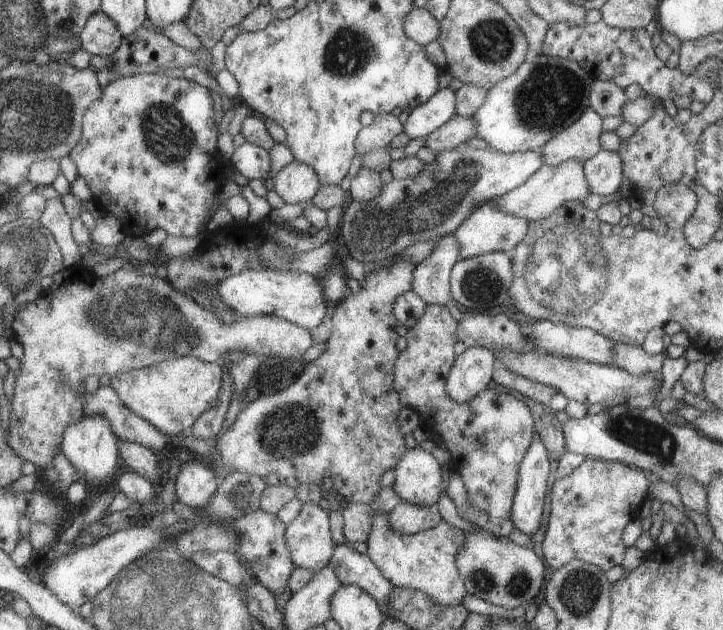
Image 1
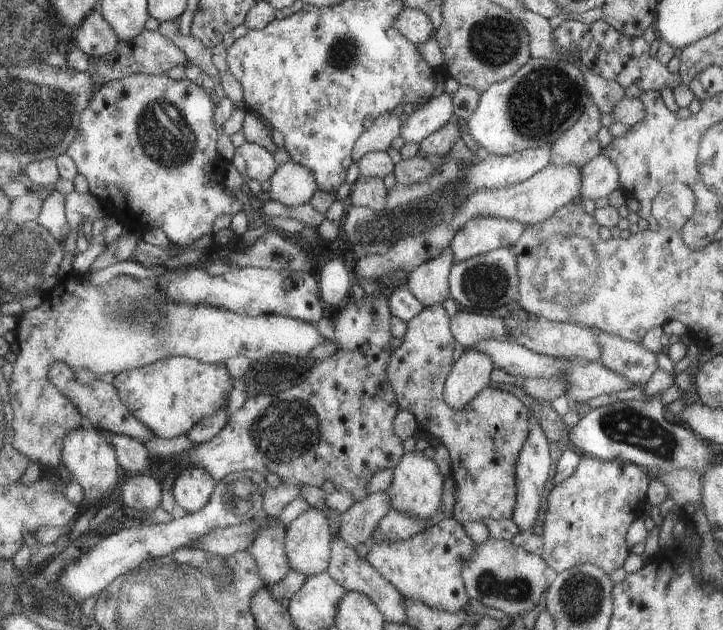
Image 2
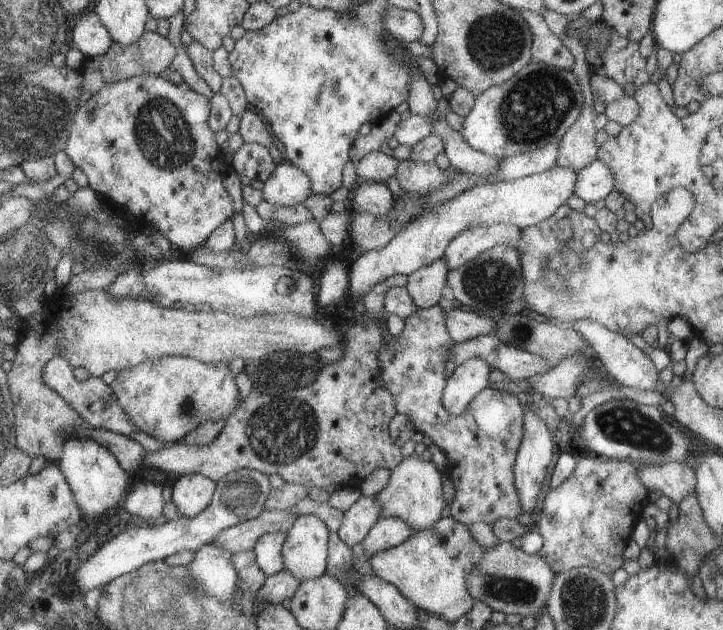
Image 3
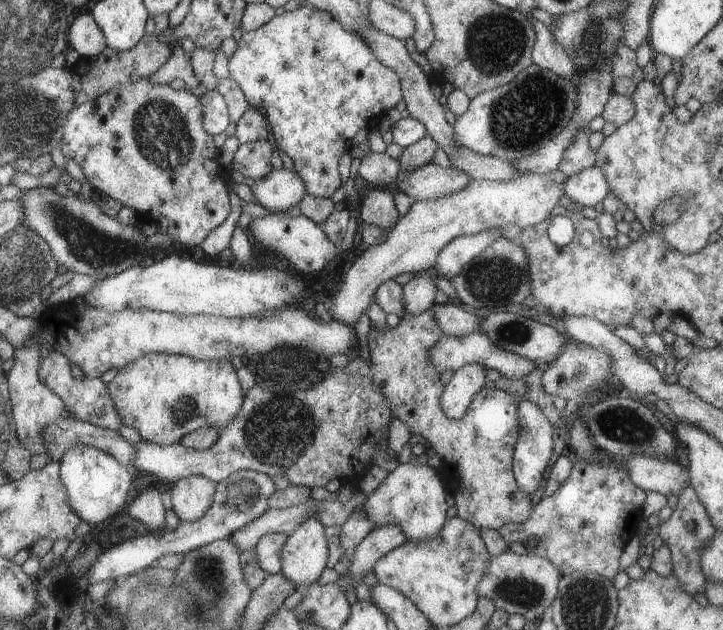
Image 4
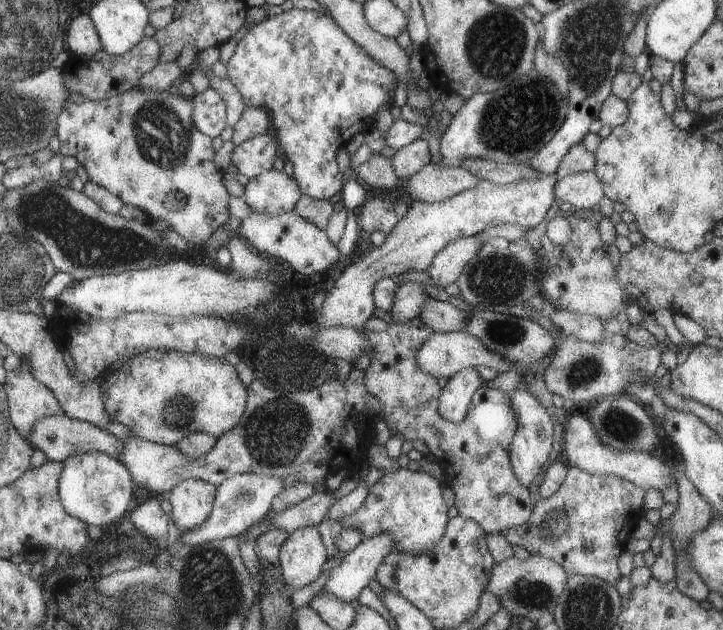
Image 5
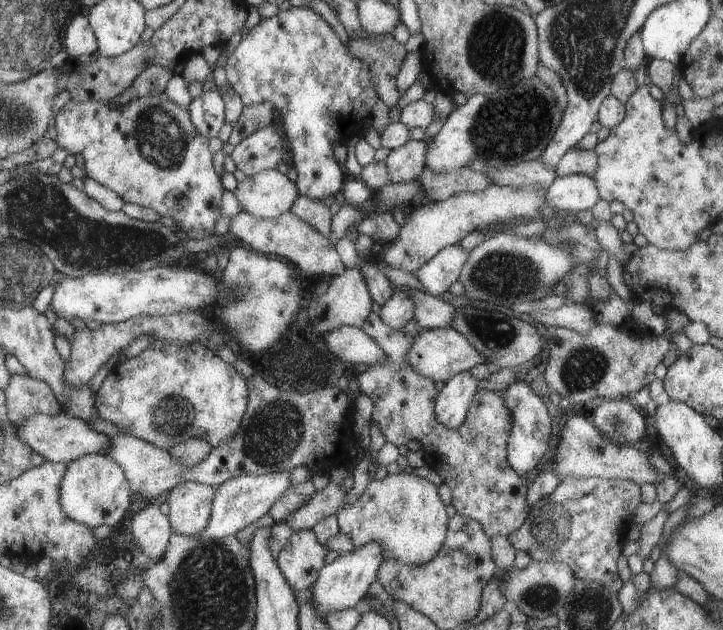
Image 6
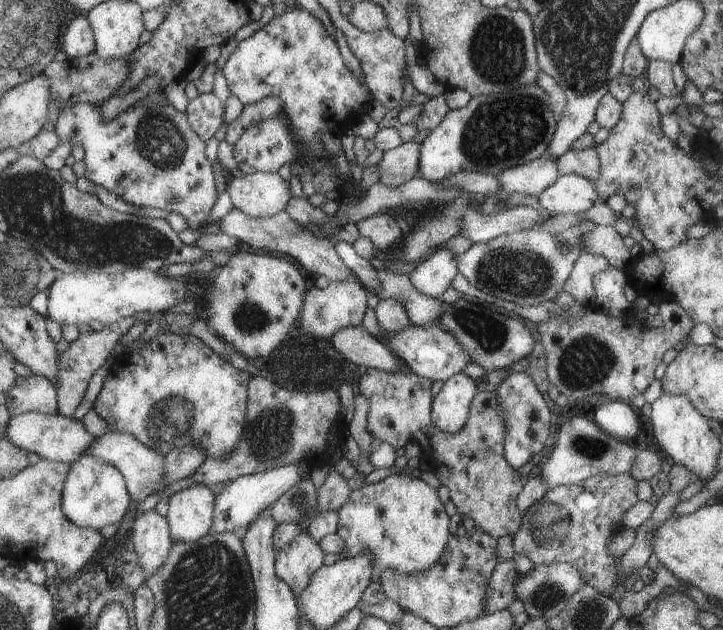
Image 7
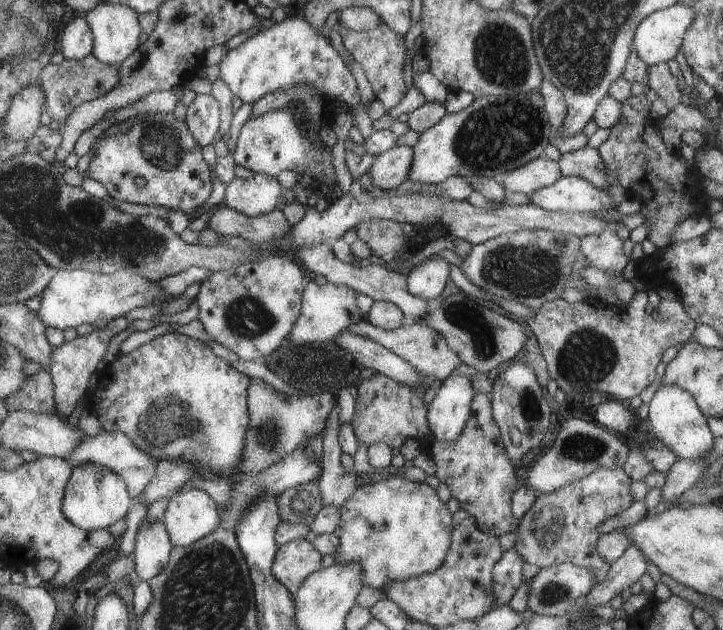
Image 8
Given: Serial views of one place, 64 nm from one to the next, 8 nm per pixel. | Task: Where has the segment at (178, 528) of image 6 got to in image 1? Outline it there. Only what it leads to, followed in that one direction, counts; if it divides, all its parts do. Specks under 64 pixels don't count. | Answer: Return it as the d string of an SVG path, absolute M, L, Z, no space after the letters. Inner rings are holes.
M189 460L179 466L174 482L177 502L191 508L203 508L213 496L220 481L205 461Z

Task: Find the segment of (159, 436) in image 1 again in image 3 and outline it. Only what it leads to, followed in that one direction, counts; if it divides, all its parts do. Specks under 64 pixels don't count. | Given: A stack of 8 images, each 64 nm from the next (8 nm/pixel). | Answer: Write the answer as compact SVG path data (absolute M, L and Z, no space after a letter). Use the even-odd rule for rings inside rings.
M54 356L43 366L41 376L43 382L55 390L73 408L73 411L81 416L86 426L102 428L127 436L137 431L137 428L127 420L127 416L117 406L110 385L103 383L100 377L90 377L84 381L77 381L73 377L72 369L73 367L61 356Z

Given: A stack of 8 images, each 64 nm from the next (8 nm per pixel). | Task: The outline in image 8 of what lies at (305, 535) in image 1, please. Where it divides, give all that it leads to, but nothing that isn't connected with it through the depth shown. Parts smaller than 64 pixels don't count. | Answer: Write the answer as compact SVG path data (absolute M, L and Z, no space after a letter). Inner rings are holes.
M297 538L277 546L274 556L273 574L291 594L302 588L302 582L321 568L322 555L308 538Z

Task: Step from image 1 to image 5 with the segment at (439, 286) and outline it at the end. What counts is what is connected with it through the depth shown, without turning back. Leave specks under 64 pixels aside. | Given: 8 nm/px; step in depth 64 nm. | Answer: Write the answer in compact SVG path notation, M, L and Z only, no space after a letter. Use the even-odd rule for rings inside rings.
M405 282L395 289L395 300L389 308L389 316L391 316L391 323L403 322L421 312L421 304L427 300L427 293L425 287L415 282Z

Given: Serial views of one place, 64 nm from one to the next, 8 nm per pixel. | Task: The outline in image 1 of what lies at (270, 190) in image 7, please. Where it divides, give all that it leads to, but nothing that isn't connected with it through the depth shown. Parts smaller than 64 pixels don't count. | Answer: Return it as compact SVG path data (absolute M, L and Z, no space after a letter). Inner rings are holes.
M294 159L271 178L272 190L287 204L307 202L321 185L310 166Z

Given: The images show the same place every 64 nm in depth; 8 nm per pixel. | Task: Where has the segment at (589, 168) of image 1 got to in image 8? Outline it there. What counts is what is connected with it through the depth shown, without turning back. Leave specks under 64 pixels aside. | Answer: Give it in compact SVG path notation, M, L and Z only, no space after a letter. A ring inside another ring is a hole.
M561 175L553 184L527 195L530 202L546 211L586 213L607 210L613 200L607 192L586 179Z

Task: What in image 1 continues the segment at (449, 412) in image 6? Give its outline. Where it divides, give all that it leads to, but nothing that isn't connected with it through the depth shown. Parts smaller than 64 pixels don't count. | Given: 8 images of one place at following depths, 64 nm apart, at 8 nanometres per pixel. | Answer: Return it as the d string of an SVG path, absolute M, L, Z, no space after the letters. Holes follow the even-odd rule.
M465 347L449 365L444 392L453 402L461 404L487 388L497 359L485 347Z

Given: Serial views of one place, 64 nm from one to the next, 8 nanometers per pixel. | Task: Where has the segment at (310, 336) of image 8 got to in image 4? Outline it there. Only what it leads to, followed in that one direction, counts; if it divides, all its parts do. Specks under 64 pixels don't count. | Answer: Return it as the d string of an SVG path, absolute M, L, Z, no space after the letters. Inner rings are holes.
M553 170L545 174L525 173L521 176L503 180L503 182L473 180L465 185L465 188L437 198L435 200L415 201L412 200L407 213L399 217L394 229L381 244L369 246L362 254L349 266L349 270L340 275L339 288L326 298L327 313L321 316L324 320L337 321L345 325L353 325L355 320L365 313L374 290L385 280L393 279L394 276L402 273L422 272L428 270L435 264L439 251L445 244L457 236L475 234L481 230L498 228L504 226L518 226L521 229L533 226L547 218L551 210L557 206L561 196L563 196L563 182L567 176L563 176L559 170Z

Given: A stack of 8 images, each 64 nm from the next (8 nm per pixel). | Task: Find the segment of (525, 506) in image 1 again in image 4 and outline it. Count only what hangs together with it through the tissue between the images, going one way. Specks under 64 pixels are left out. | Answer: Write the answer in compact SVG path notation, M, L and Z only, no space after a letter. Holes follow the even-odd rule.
M519 400L517 404L517 422L519 432L515 446L513 446L512 473L517 488L527 495L527 498L533 496L533 492L539 487L541 476L545 467L552 463L553 452L551 452L551 424L538 405L529 402L529 400Z

